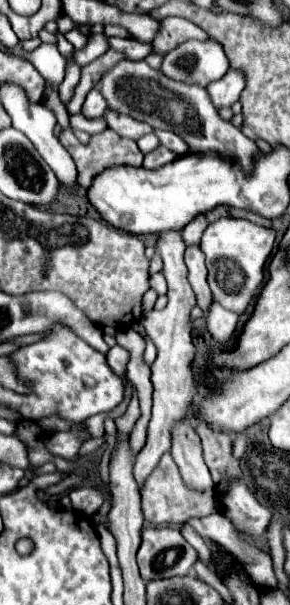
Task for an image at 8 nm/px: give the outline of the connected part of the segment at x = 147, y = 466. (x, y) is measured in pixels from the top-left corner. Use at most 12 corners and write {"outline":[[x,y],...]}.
{"outline":[[180,232],[158,236],[168,304],[142,324],[158,348],[138,490],[170,450],[170,426],[194,400],[190,310]]}

